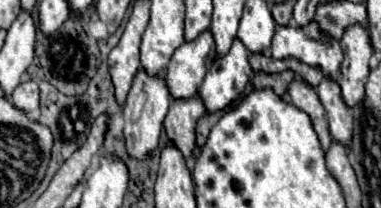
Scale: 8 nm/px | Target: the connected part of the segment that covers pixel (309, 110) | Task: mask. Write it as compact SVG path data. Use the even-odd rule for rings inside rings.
M294 79L290 89L288 89L288 95L290 95L290 101L294 107L302 109L310 121L312 121L312 127L320 139L320 145L324 149L324 153L328 151L328 147L332 145L332 137L330 137L330 131L328 131L328 119L326 119L326 111L316 95L316 91L312 87L308 87L304 81L300 79Z

